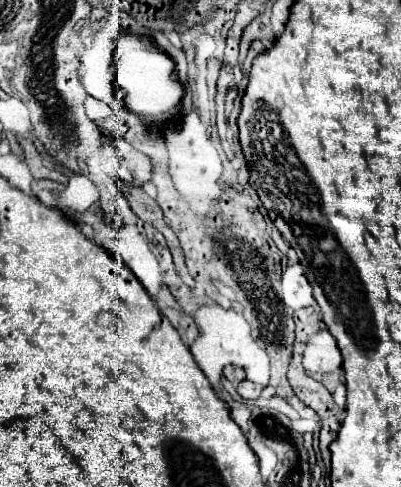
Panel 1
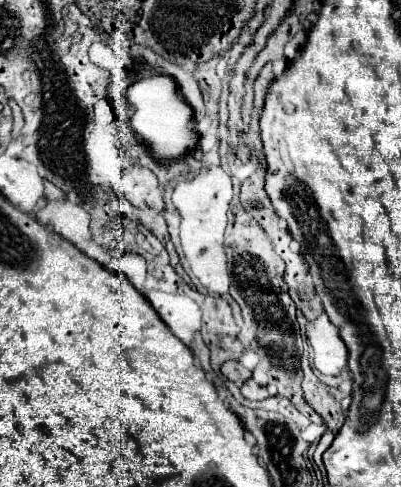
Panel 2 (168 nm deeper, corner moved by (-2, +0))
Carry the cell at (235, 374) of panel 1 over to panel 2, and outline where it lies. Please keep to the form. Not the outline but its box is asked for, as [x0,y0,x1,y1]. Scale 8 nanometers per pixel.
[221,360,252,386]

